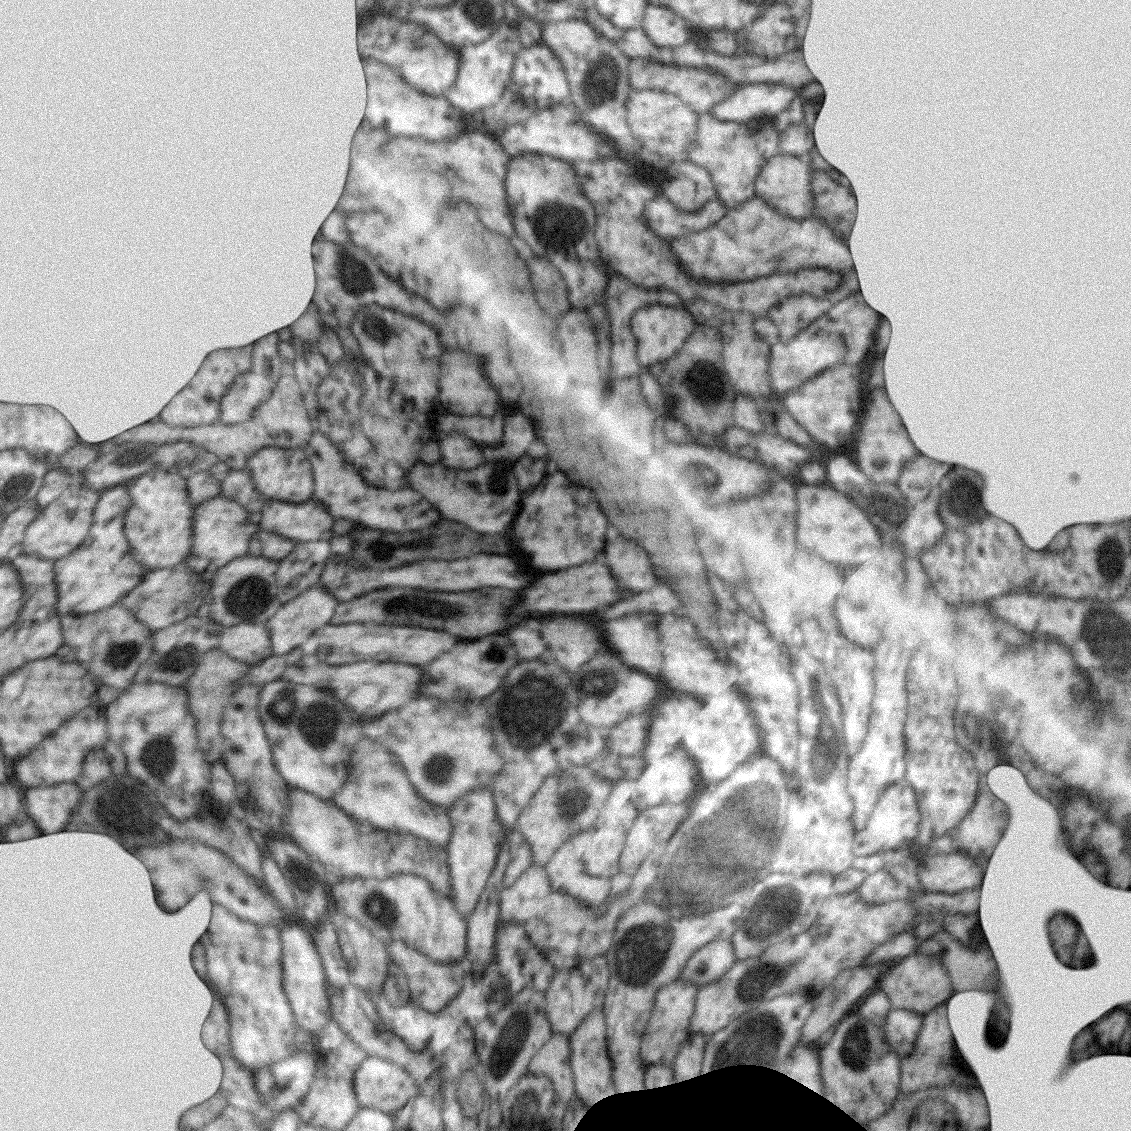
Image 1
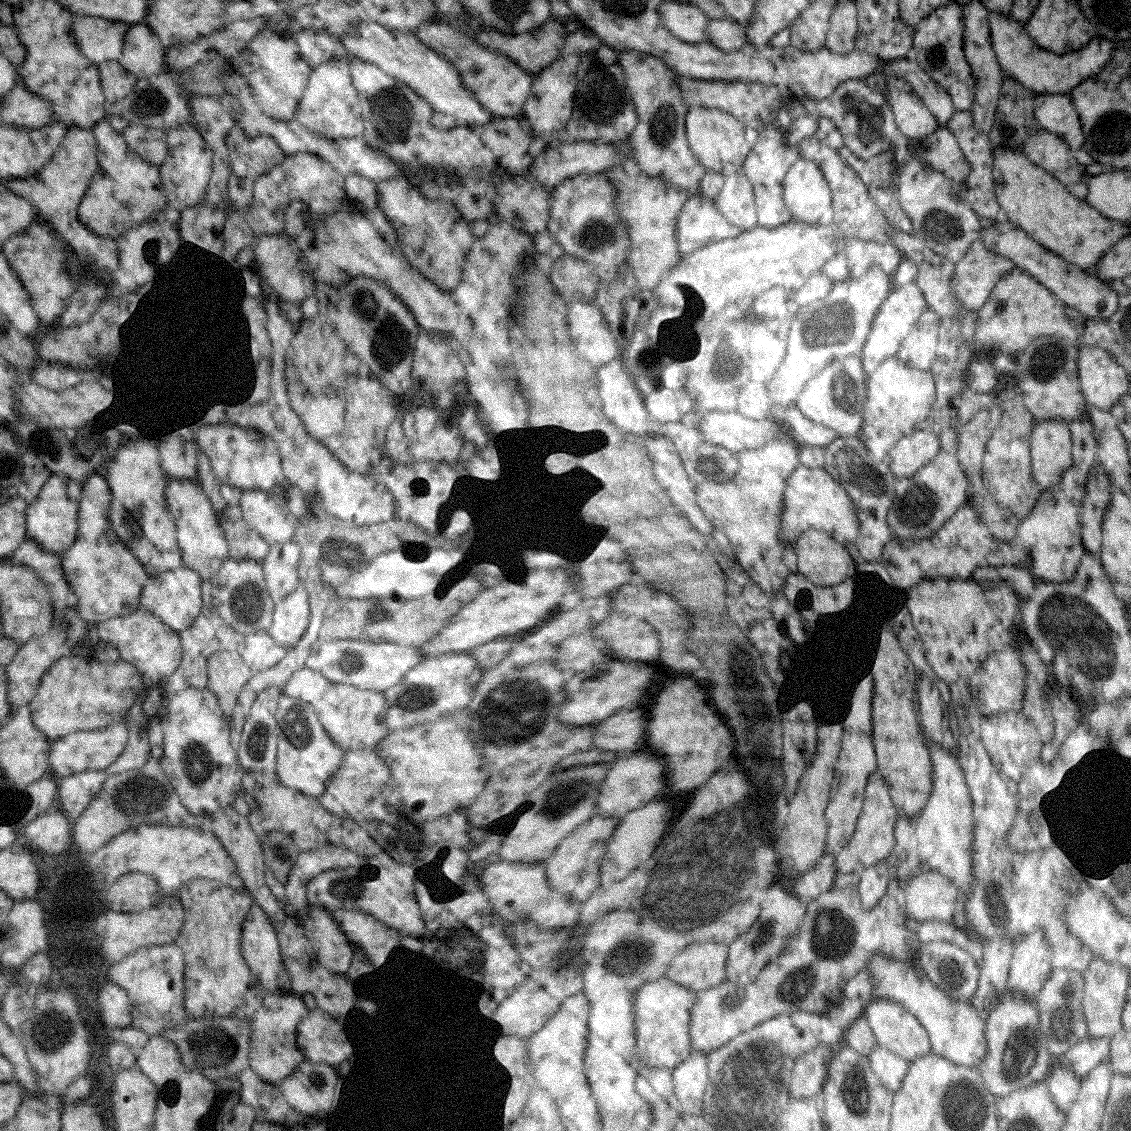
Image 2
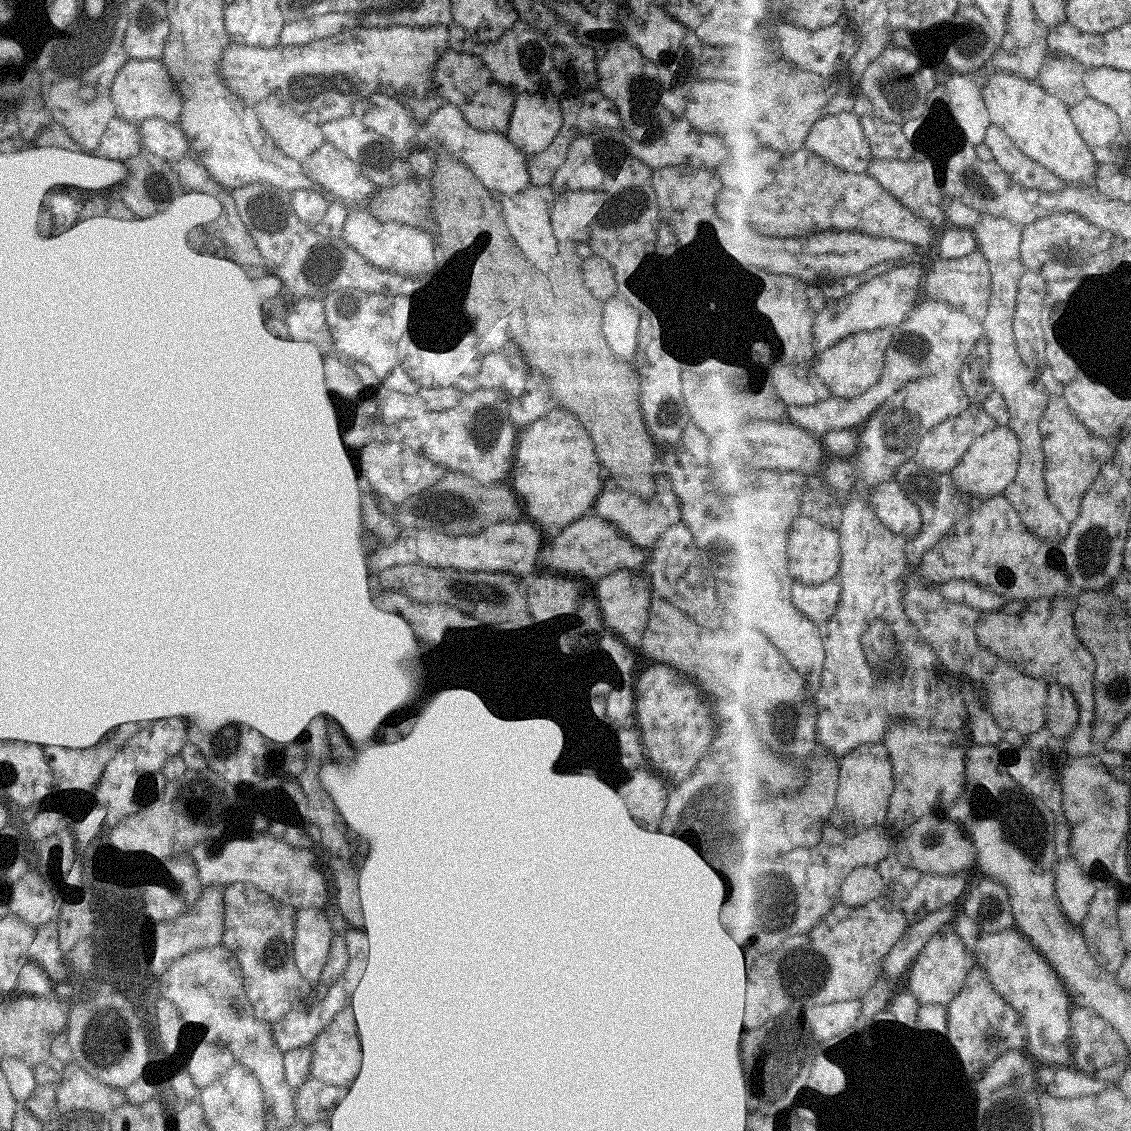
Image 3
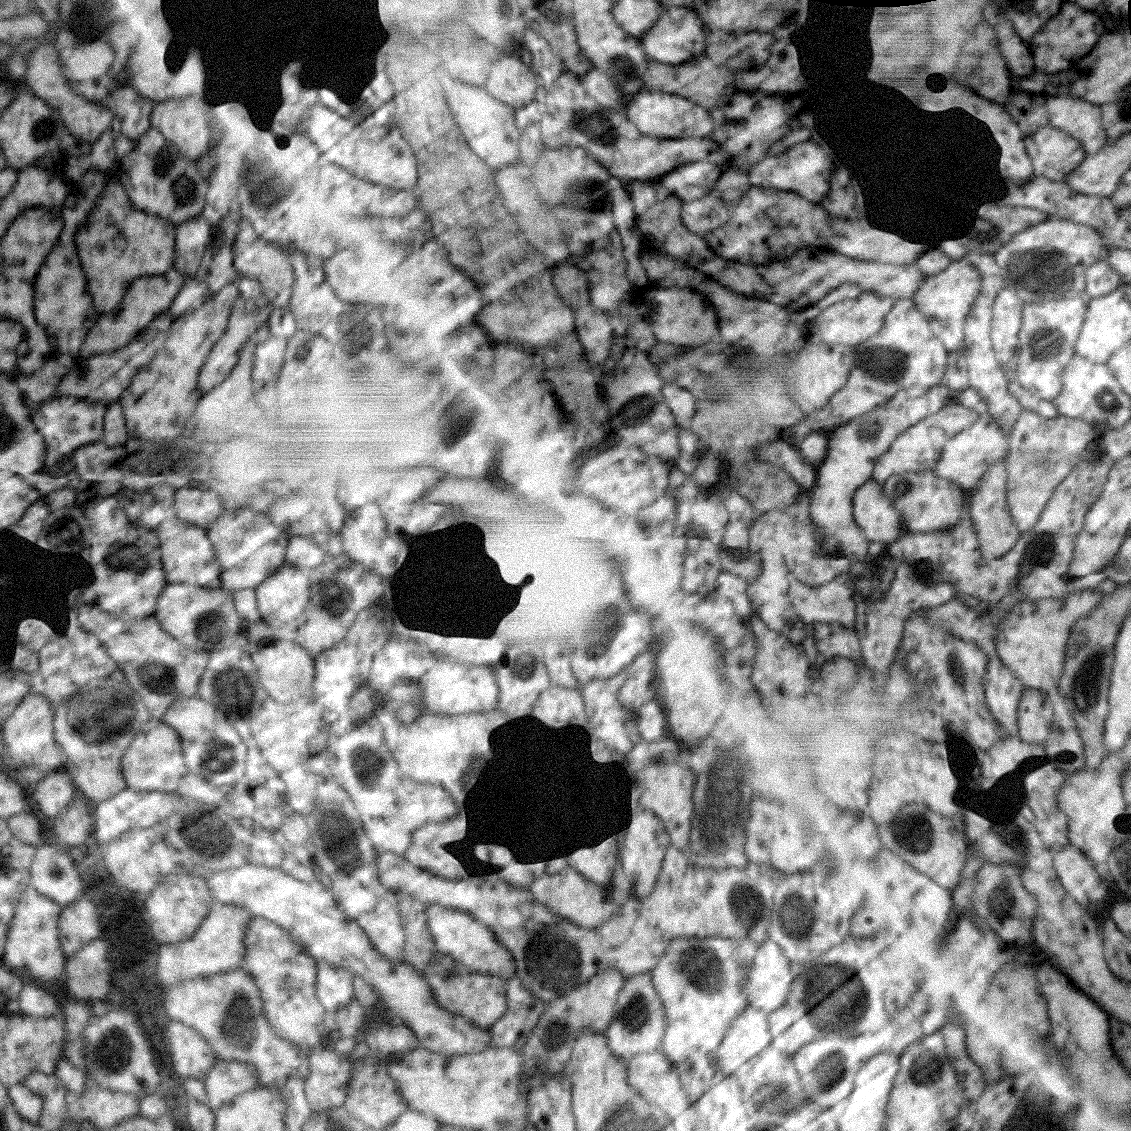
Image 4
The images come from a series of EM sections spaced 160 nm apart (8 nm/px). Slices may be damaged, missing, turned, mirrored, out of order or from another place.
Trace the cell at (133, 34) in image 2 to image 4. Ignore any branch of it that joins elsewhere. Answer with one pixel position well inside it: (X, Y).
(183, 121)

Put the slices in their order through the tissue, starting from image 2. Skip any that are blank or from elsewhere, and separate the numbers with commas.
2, 1, 3, 4

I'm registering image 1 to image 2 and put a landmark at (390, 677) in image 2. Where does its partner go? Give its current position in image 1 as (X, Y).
(405, 659)

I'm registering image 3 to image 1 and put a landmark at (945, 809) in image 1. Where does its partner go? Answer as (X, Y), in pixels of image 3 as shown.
(920, 779)

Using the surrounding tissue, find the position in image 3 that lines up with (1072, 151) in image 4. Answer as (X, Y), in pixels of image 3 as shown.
(1107, 118)

